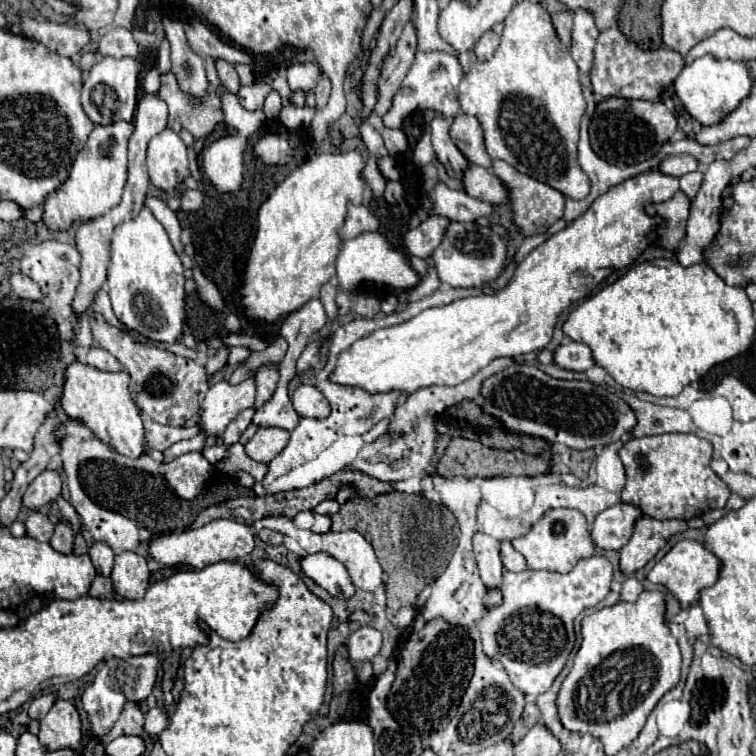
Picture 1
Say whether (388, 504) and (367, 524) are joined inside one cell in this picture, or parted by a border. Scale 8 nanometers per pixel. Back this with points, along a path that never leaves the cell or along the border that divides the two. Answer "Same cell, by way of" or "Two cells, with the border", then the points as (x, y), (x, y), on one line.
Same cell, by way of (375, 512)

